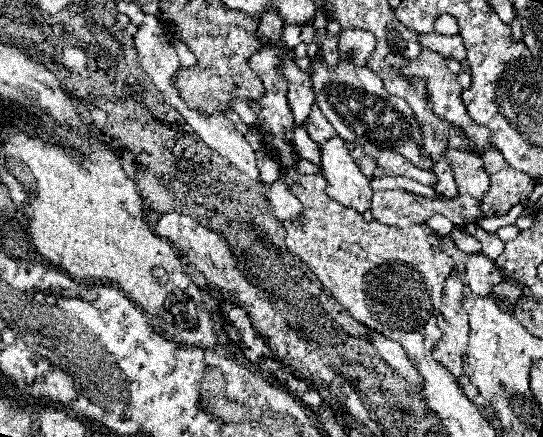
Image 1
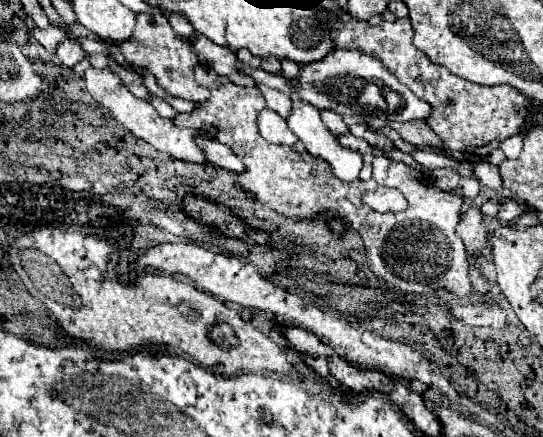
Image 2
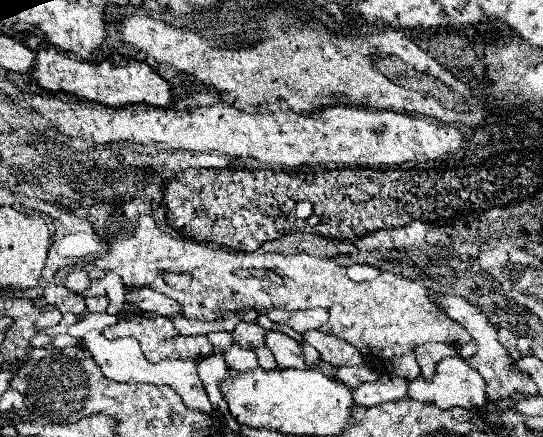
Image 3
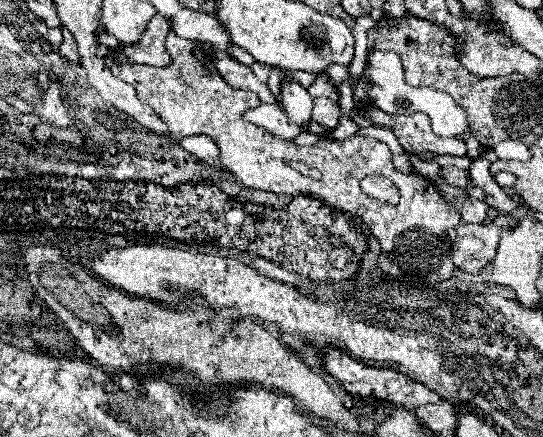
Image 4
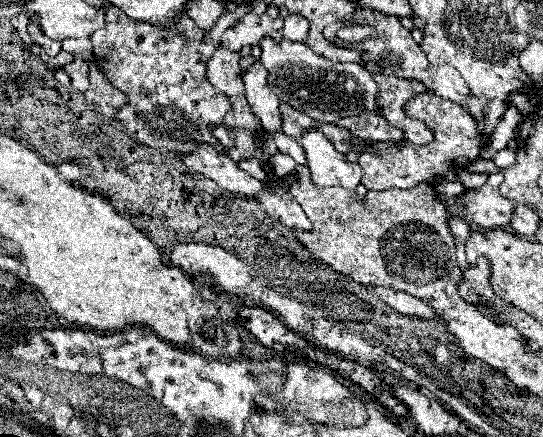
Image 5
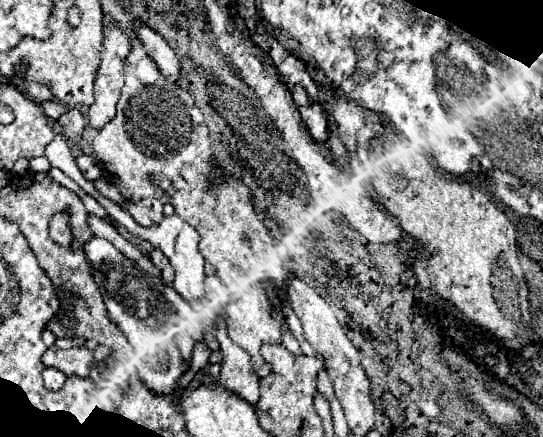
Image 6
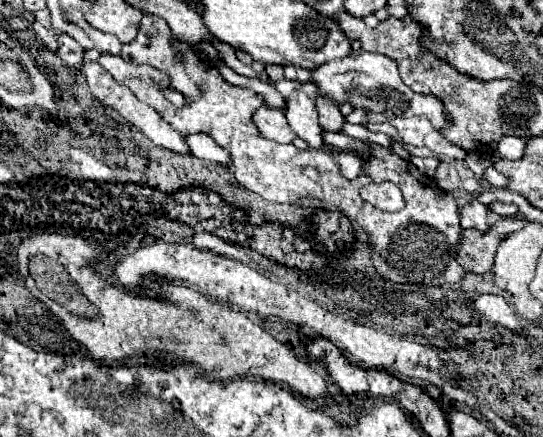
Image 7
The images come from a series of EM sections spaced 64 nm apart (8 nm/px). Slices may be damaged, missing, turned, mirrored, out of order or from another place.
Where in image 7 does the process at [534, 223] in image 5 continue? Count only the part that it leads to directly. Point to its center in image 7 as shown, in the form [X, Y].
[507, 210]

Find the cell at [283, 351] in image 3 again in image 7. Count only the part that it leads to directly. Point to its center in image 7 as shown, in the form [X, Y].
[302, 113]

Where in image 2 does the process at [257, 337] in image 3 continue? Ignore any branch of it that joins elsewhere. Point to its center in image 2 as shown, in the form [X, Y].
[336, 125]

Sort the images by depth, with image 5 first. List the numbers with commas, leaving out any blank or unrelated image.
5, 1, 6, 2, 7, 4, 3

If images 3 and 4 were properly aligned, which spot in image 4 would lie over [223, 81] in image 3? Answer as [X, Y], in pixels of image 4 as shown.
[285, 364]

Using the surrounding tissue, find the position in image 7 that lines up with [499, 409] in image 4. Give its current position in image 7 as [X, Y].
[499, 409]

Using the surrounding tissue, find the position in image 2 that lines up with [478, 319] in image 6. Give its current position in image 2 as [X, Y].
[45, 228]

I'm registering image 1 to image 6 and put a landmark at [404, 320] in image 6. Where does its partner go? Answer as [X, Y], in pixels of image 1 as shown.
[125, 141]

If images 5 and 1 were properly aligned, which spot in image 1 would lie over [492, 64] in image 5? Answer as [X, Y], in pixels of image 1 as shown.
[529, 140]

